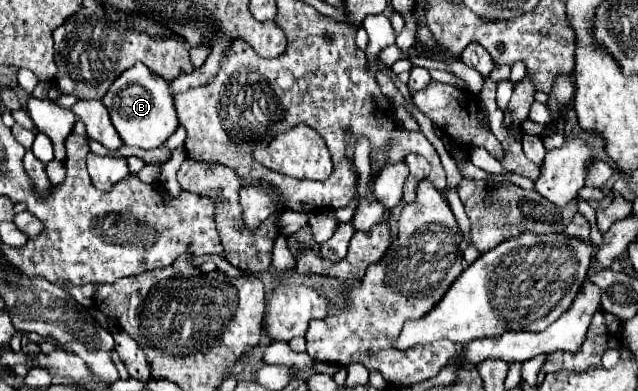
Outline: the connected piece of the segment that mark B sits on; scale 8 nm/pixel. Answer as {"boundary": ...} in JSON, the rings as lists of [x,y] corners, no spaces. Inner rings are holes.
{"boundary":[[[136,63],[130,69],[126,69],[112,83],[102,103],[110,111],[110,119],[118,135],[122,137],[124,145],[154,149],[154,147],[160,147],[178,129],[178,117],[174,111],[168,83],[156,73],[152,73],[144,63]]]}

